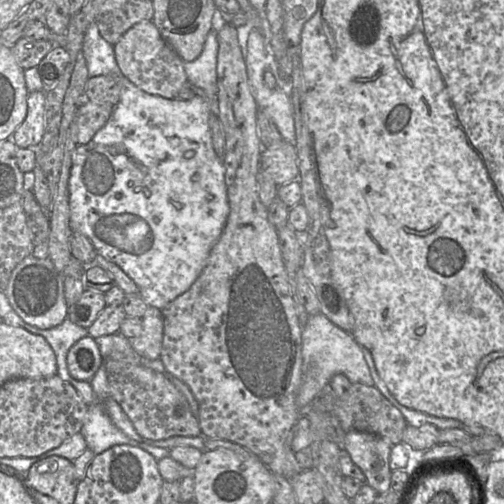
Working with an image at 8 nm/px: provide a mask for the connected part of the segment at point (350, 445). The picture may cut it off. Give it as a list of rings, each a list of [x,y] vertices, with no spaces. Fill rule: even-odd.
[[[349,431],[343,436],[343,449],[367,478],[367,484],[377,493],[390,490],[389,456],[393,445],[382,437],[361,431]]]

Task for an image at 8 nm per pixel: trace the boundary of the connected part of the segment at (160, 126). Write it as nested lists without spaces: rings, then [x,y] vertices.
[[[95,22],[84,36],[83,53],[90,77],[113,77],[121,88],[120,100],[106,124],[86,144],[78,145],[72,155],[70,170],[70,227],[89,238],[97,254],[118,265],[137,285],[144,302],[163,310],[186,292],[203,270],[219,240],[228,216],[228,199],[222,159],[215,153],[210,116],[217,115],[217,30],[211,29],[200,56],[185,62],[188,82],[205,91],[206,97],[189,100],[166,99],[148,94],[121,72],[114,46],[99,33]]]

